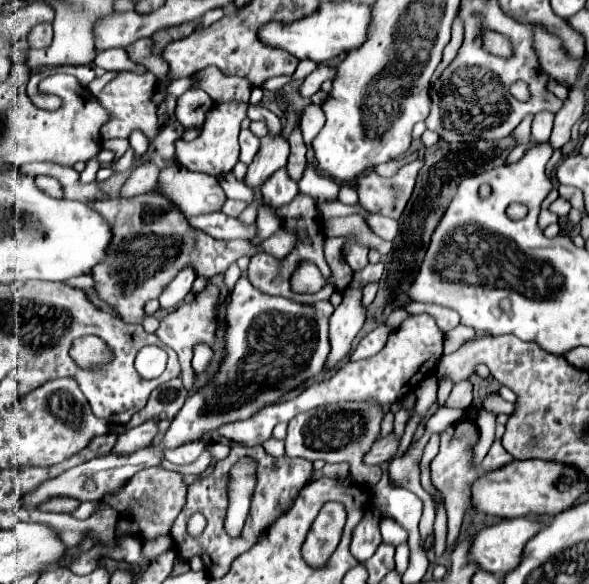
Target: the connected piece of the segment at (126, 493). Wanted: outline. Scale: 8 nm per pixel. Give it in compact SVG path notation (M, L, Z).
M154 465L138 471L116 493L104 495L98 501L96 511L84 521L73 522L71 517L63 517L63 514L47 513L38 509L32 509L30 521L48 521L48 525L52 525L54 529L60 529L60 535L64 537L64 543L70 549L80 545L82 539L86 537L90 537L96 545L106 545L110 549L116 549L120 545L120 539L124 537L158 539L162 535L170 535L172 521L178 517L178 513L186 503L186 493L188 493L188 485L184 483L182 473L174 473L174 471L170 473L168 469Z

